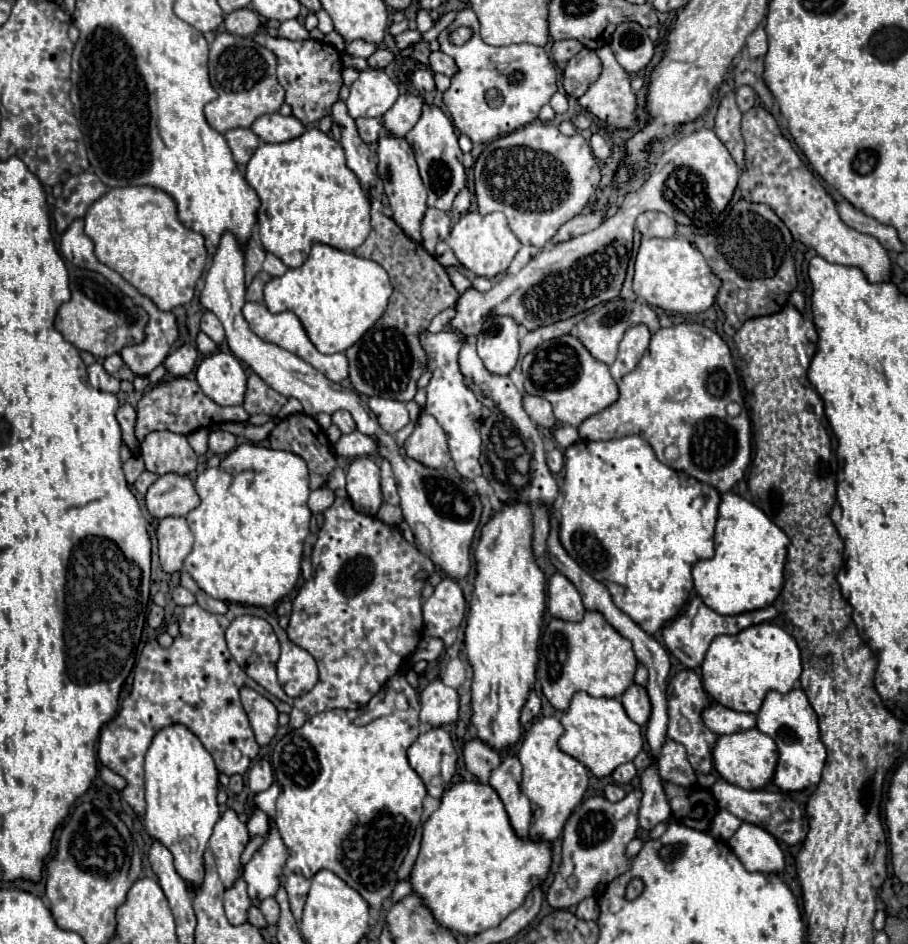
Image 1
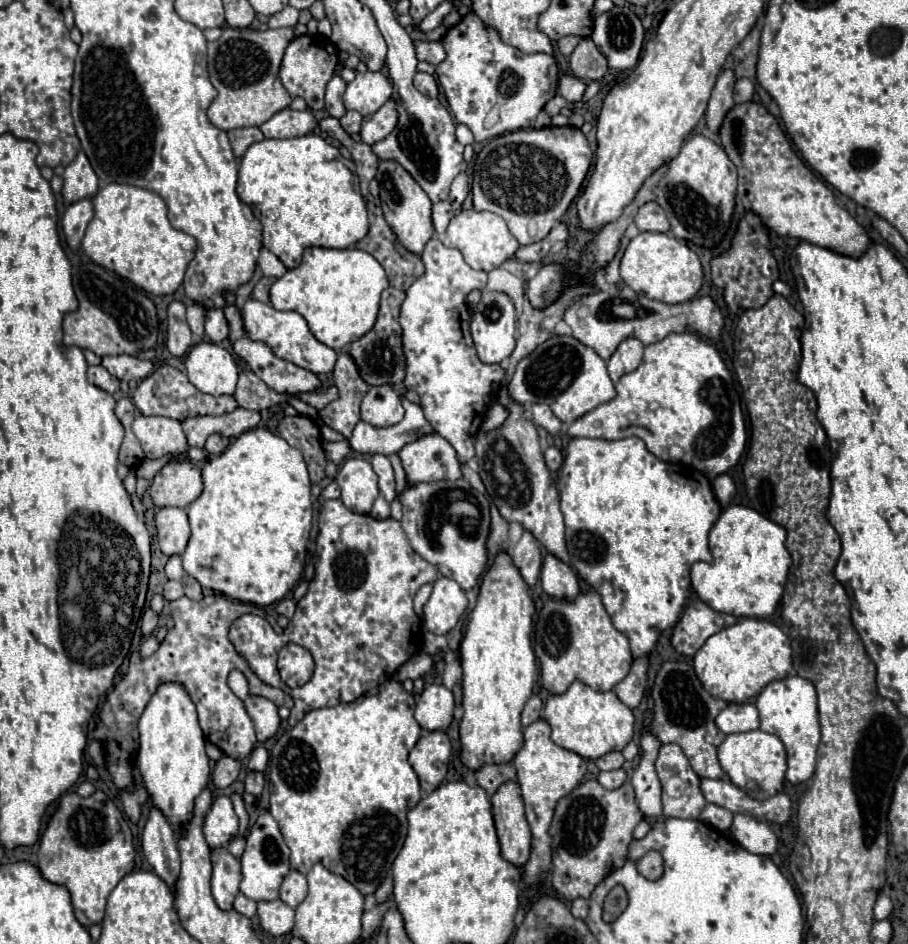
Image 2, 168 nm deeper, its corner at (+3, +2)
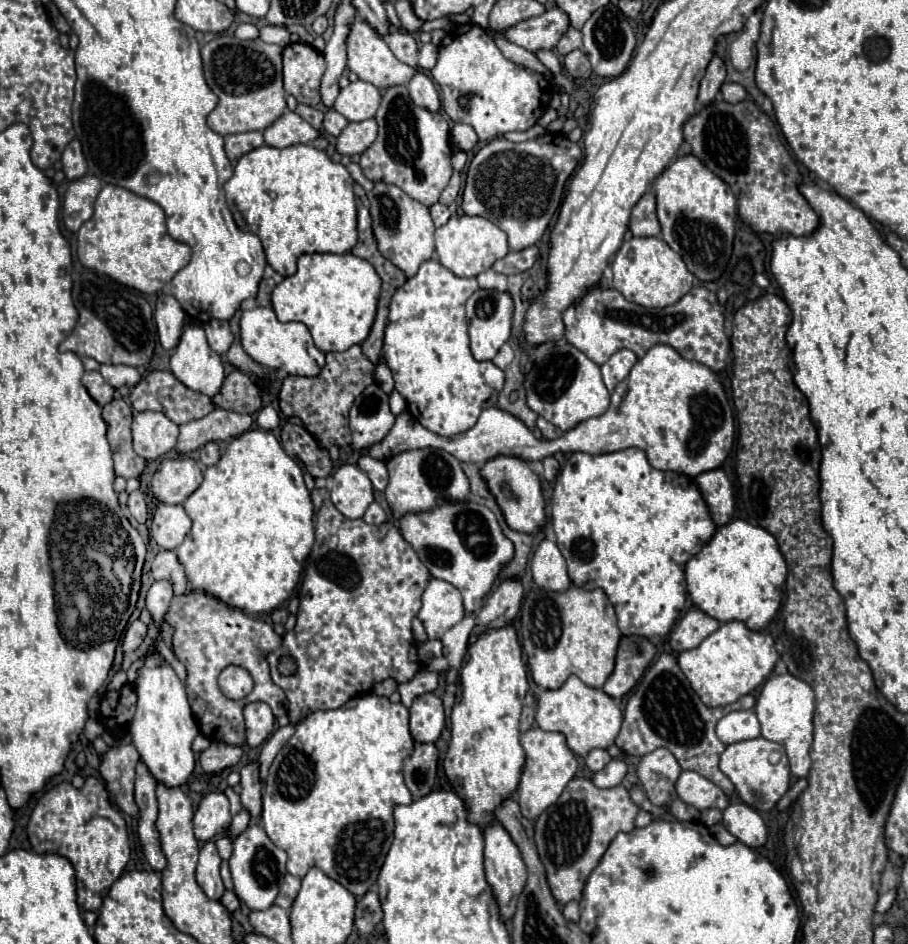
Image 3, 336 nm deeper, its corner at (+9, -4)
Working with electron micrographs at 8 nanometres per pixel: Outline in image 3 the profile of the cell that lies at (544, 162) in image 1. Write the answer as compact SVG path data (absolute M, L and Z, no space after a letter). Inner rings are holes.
M561 132L545 134L521 144L503 138L487 142L471 160L463 190L463 212L495 222L509 238L511 250L523 250L541 240L561 204L565 182L581 162L581 148Z

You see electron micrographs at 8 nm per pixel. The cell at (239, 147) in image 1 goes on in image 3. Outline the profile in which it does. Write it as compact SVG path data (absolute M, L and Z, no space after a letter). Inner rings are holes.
M245 132L245 134L229 134L225 136L225 152L229 160L239 160L243 154L265 144L261 132Z

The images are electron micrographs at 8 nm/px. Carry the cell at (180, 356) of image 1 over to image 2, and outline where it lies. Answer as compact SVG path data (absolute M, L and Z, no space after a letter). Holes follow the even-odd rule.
M171 302L167 308L167 348L175 358L183 358L191 348L191 330L185 322L185 306L181 302Z

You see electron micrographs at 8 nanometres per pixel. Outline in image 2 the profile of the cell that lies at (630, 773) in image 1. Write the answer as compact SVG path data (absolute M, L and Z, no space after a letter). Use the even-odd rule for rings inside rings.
M609 752L597 760L599 770L619 770L623 768L623 764L625 764L625 758L621 752Z

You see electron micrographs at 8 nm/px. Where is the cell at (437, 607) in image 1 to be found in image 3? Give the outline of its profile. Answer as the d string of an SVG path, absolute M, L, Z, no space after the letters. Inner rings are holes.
M431 578L423 592L423 606L419 610L419 620L425 626L427 636L441 638L451 626L455 626L465 616L461 594L449 582Z

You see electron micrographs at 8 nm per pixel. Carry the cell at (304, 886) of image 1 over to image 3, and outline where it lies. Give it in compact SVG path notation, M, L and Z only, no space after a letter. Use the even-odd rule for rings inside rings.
M287 874L285 882L283 882L281 890L279 890L279 896L277 896L275 904L279 904L281 908L289 910L291 904L293 904L293 900L295 900L295 896L297 896L297 892L299 892L299 888L301 888L301 878L295 878L295 876Z

